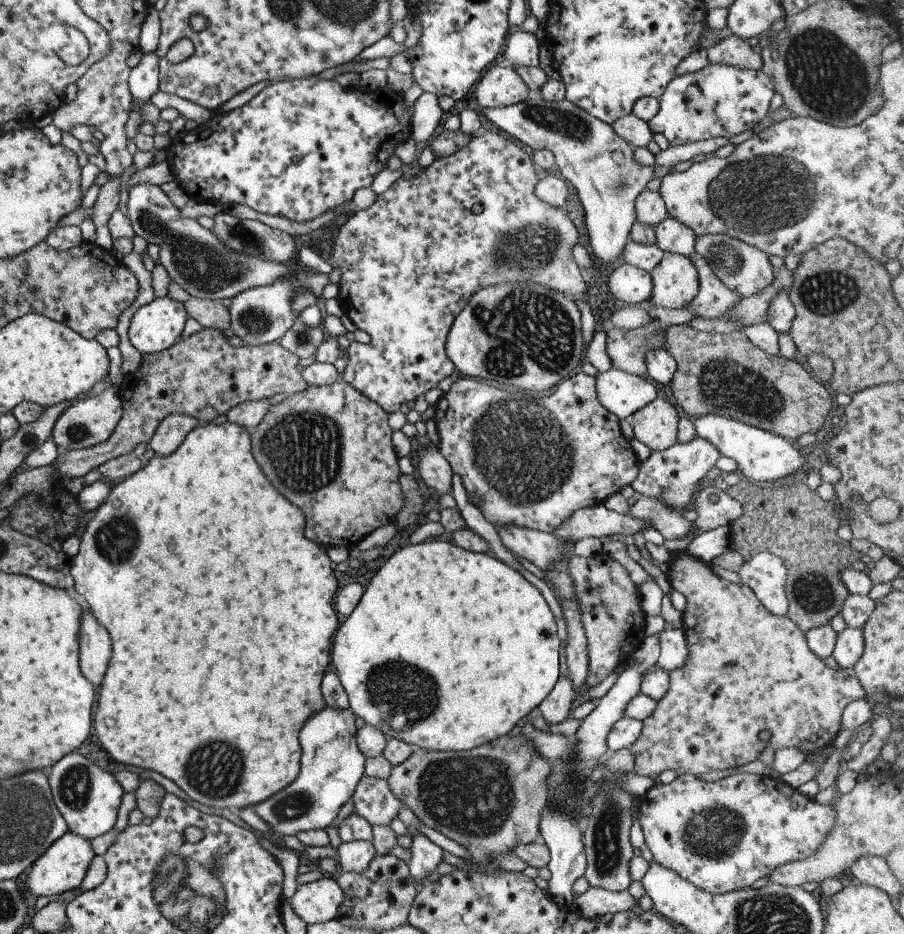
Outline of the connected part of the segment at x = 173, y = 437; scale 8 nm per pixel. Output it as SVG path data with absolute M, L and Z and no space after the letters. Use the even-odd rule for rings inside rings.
M178 414L167 415L151 435L148 442L149 448L161 458L168 457L177 450L185 435L197 425L199 422L193 417Z

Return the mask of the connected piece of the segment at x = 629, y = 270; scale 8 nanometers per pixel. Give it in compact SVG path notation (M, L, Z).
M629 264L617 266L607 280L609 293L617 303L640 305L649 301L652 292L650 274Z

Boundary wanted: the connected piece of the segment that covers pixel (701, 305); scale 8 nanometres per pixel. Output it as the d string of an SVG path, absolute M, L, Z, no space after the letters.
M692 254L689 260L697 272L698 290L695 298L683 309L692 310L693 318L728 320L727 312L741 300L741 296L725 288L723 282L711 273L701 256Z

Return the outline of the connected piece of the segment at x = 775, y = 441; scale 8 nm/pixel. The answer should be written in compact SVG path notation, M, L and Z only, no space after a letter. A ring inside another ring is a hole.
M717 414L699 416L692 420L692 424L695 436L709 442L720 456L731 459L735 463L736 472L749 481L773 482L794 474L802 464L806 464L805 451L777 434Z

